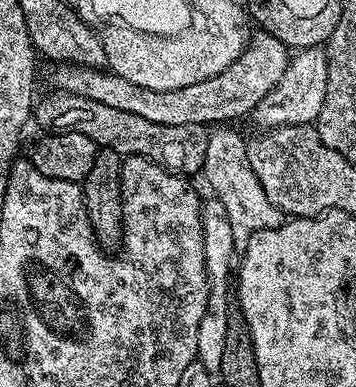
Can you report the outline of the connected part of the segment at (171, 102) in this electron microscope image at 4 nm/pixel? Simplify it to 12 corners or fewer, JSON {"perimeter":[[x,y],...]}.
{"perimeter":[[261,29],[216,77],[153,91],[106,69],[58,65],[59,92],[156,125],[230,125],[292,55]]}

